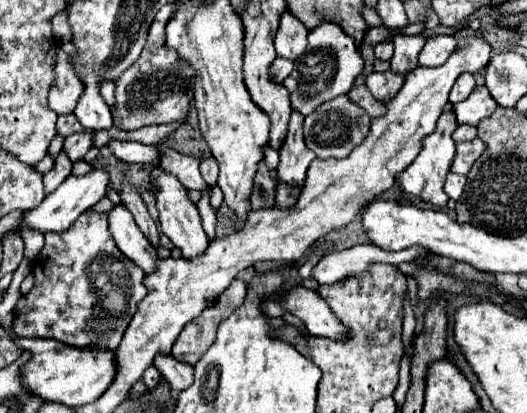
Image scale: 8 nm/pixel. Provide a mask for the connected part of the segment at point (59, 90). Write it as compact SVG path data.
M62 49L58 53L54 71L56 78L52 90L50 90L50 96L48 96L48 100L50 100L48 106L56 114L70 114L70 112L74 112L74 106L76 106L84 86L70 64L69 55Z

